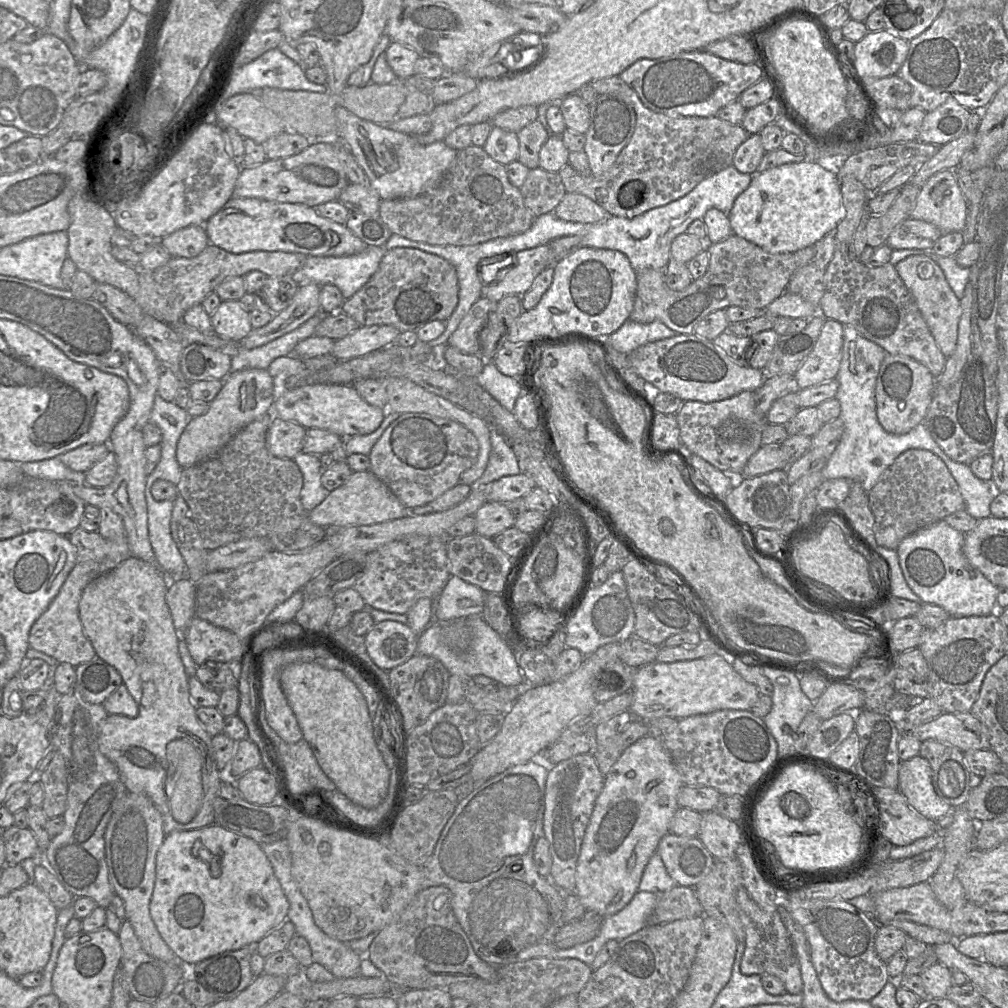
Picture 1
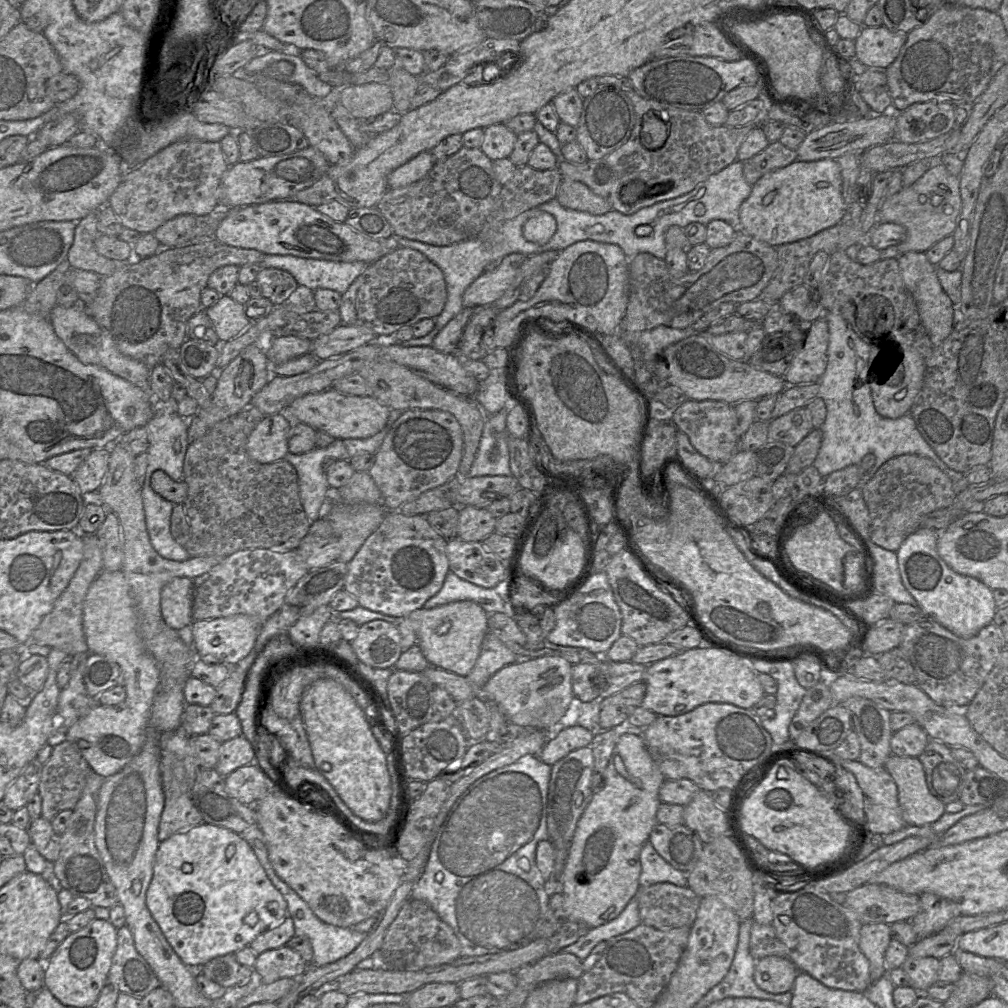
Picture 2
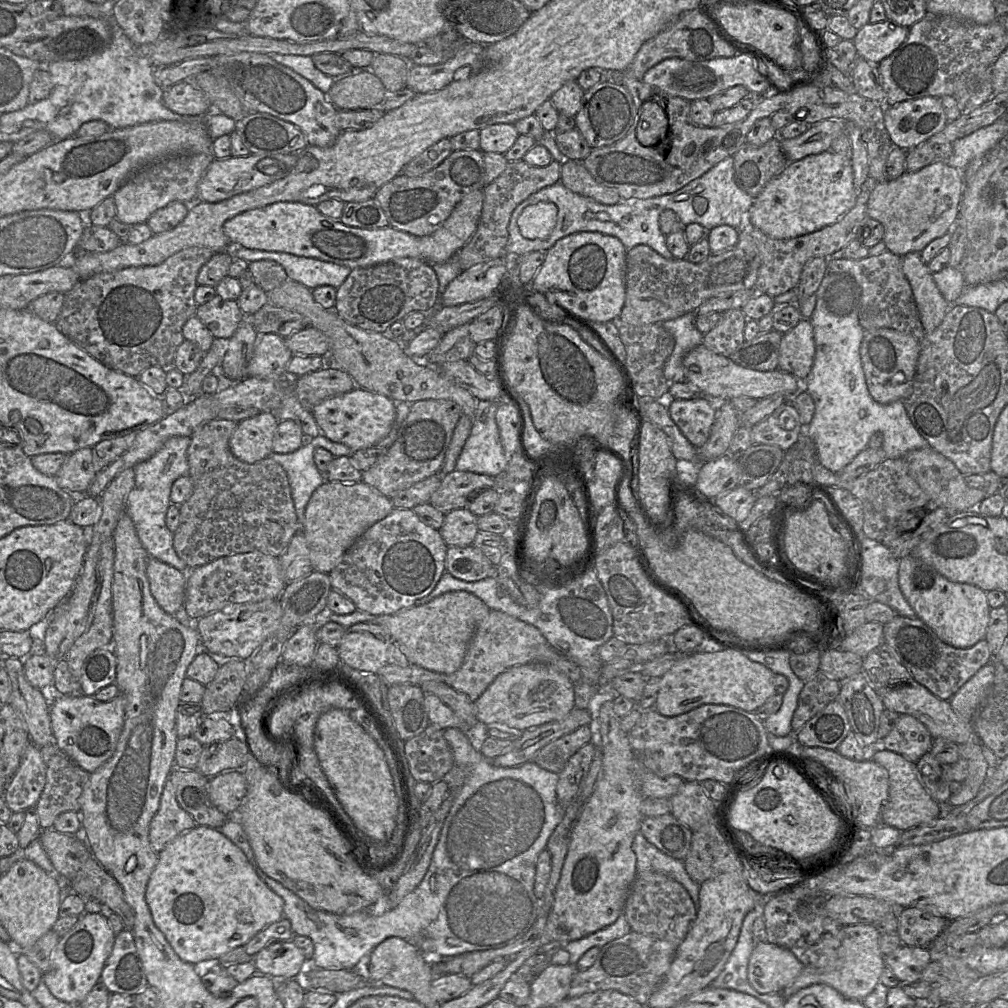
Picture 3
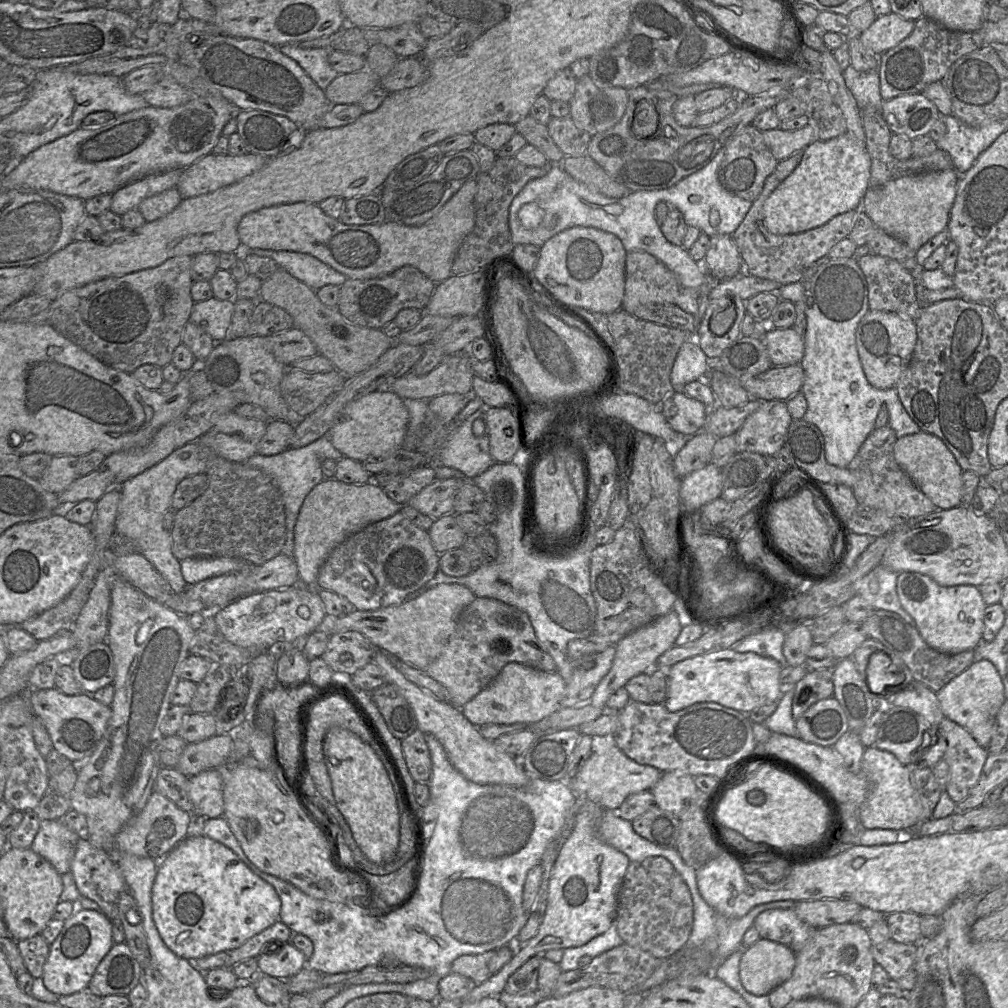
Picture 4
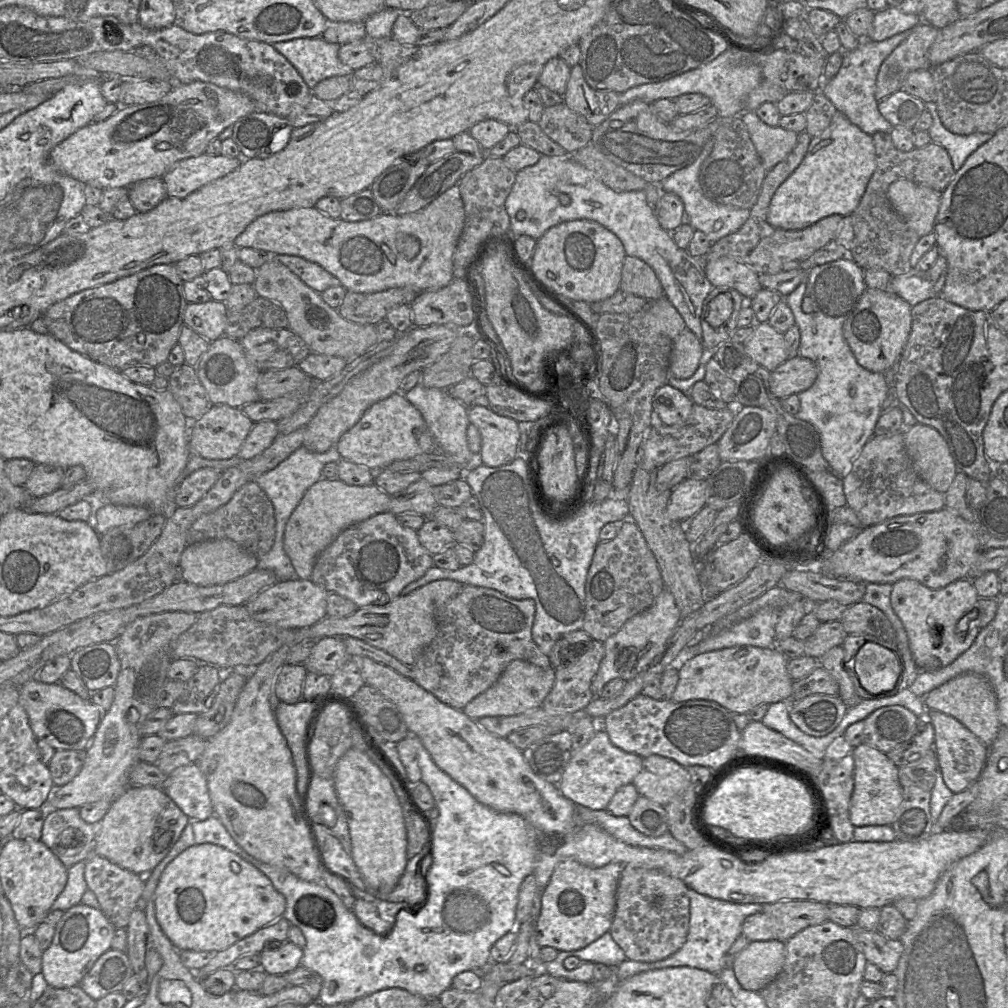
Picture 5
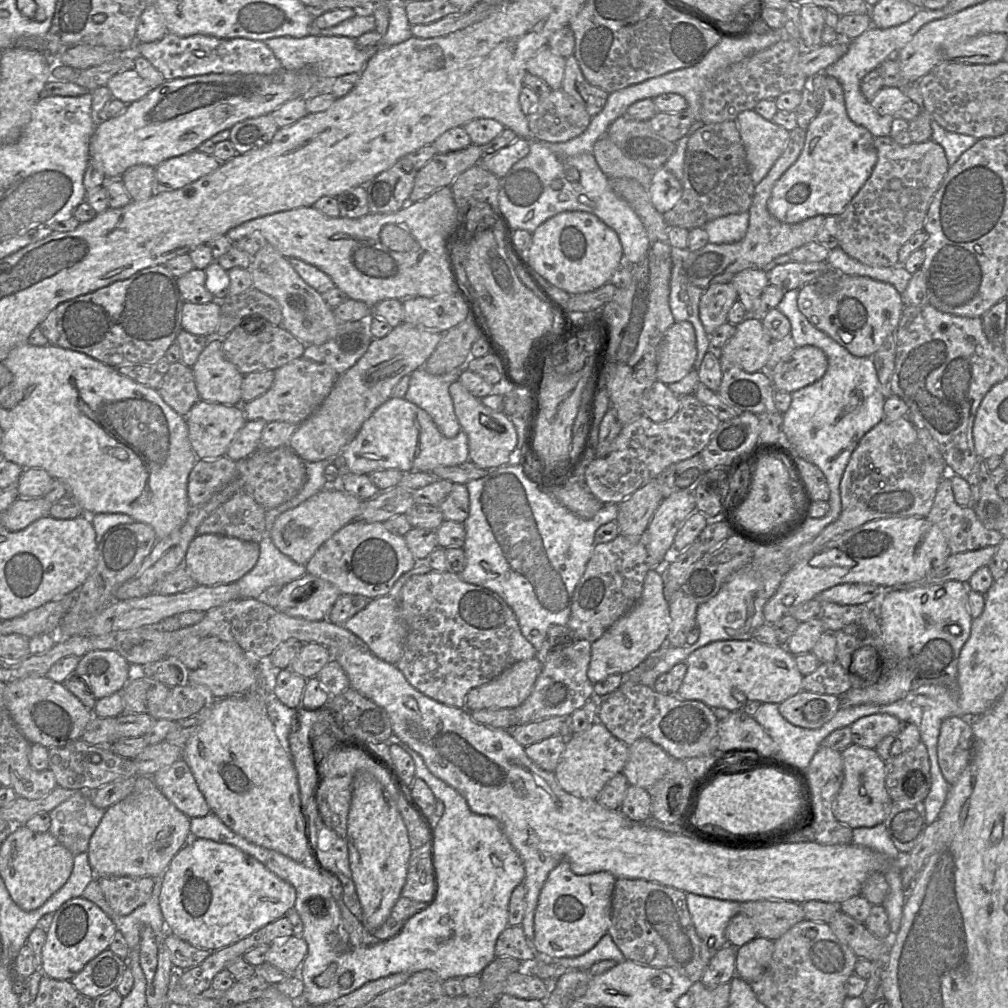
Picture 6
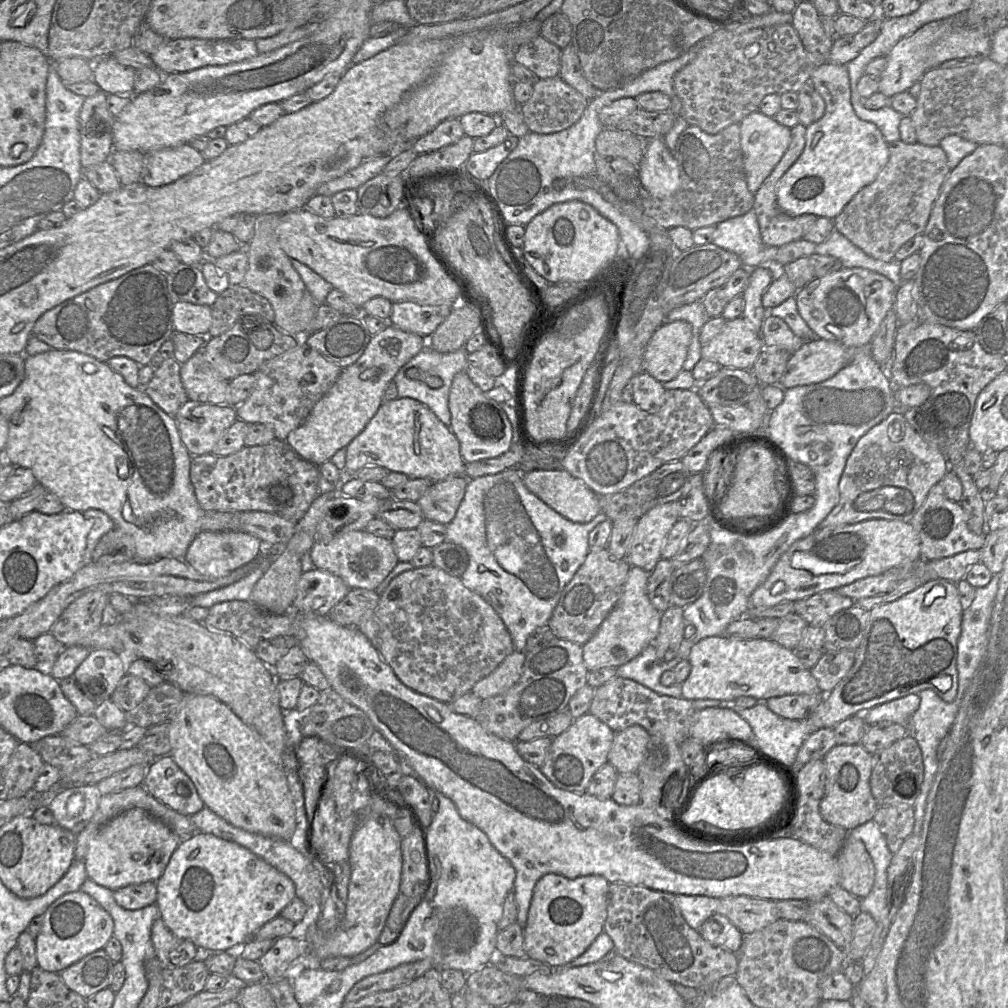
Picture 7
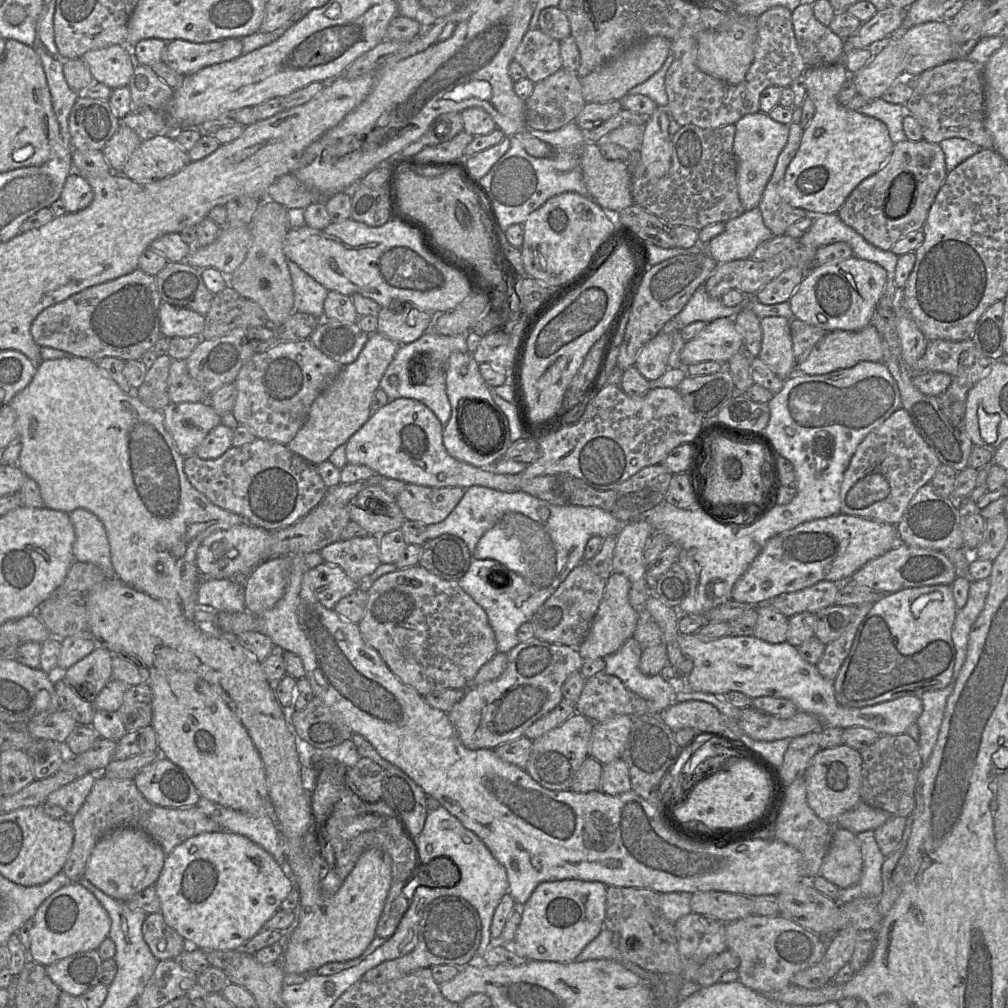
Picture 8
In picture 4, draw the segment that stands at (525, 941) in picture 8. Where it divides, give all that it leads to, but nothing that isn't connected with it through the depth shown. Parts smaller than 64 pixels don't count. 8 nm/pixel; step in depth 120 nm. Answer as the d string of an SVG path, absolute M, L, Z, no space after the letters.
M580 797L577 800L577 814L574 825L552 870L547 909L537 934L527 943L519 945L512 959L488 980L477 985L464 1000L474 1003L486 997L500 998L509 977L533 956L545 953L550 949L582 946L606 932L616 921L620 888L631 861L627 855L603 841L598 835L598 825L602 812L603 808L599 804L586 797Z

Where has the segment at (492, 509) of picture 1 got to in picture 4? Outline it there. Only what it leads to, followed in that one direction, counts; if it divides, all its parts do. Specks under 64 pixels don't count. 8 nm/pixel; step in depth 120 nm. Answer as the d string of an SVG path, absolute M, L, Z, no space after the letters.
M455 513L435 519L428 530L428 534L432 546L439 554L447 550L460 548L467 537L457 524Z

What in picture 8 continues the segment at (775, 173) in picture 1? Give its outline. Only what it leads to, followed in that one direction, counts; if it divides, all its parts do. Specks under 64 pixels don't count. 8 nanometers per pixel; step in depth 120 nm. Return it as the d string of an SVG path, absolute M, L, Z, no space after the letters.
M844 64L807 67L803 73L807 96L815 105L815 114L804 129L800 147L789 163L780 185L780 196L792 207L801 208L807 213L837 213L847 197L867 177L875 174L890 157L894 143L887 126L880 120L846 108L837 100L837 94L850 74Z

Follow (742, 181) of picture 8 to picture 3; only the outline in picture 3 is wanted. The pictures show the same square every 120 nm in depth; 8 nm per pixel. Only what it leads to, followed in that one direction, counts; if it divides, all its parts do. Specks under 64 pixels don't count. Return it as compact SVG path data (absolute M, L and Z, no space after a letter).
M828 119L809 126L807 131L796 138L780 139L781 148L789 162L800 160L806 156L830 150L832 142L845 132L846 119Z

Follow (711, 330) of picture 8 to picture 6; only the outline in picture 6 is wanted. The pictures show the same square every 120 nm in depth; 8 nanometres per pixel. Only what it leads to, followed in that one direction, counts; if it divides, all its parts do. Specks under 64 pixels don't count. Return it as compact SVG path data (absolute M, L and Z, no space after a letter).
M747 316L736 325L735 334L720 349L719 356L748 373L765 370L772 339L758 316Z

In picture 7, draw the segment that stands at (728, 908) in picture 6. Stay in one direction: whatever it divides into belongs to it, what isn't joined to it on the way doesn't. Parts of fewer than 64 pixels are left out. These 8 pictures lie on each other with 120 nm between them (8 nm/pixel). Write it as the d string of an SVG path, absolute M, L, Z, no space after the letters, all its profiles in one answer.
M679 894L676 895L676 902L687 924L698 931L716 913L719 898Z

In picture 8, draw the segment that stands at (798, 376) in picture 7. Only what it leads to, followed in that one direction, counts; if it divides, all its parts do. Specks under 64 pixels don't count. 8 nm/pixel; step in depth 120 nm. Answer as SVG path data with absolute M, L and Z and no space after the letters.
M870 324L858 331L828 332L811 349L806 359L796 365L796 368L807 375L823 375L839 369L850 368L860 361L882 362L882 360L882 342L876 328Z

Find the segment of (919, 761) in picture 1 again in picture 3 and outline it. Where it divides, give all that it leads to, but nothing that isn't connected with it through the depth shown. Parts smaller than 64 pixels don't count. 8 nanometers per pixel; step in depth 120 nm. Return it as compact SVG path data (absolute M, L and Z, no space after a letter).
M887 749L877 751L871 759L885 768L889 777L889 795L881 810L882 825L888 825L903 832L939 818L940 804L929 795L923 786L916 763Z

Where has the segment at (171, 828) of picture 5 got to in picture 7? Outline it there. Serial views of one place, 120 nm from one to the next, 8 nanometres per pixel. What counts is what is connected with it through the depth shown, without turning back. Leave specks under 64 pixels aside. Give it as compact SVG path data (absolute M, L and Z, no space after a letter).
M142 808L126 810L103 825L92 837L85 857L88 878L116 891L131 884L156 882L182 839Z

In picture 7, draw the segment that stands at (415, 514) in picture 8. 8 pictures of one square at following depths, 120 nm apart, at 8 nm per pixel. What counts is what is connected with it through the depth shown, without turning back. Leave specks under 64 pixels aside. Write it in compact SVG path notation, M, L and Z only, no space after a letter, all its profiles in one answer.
M452 476L432 483L416 501L425 520L449 524L464 498L467 484L468 478L465 476Z

